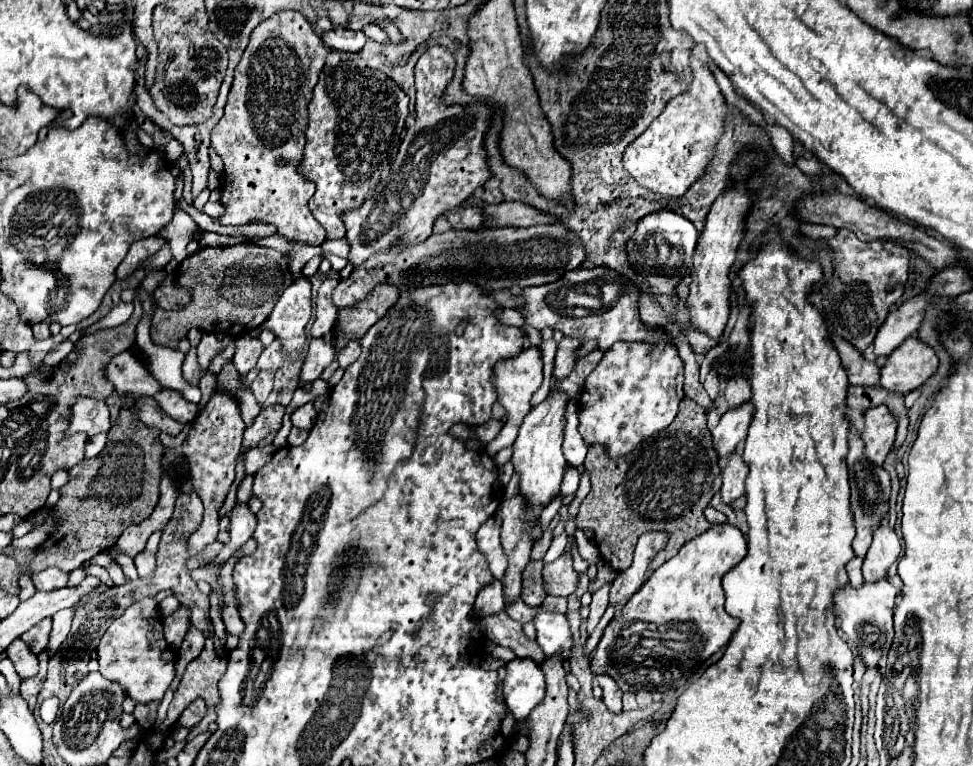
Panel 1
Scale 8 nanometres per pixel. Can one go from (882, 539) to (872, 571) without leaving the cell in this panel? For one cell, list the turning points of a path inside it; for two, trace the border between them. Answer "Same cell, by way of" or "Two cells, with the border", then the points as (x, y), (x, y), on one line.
Same cell, by way of (888, 556)

